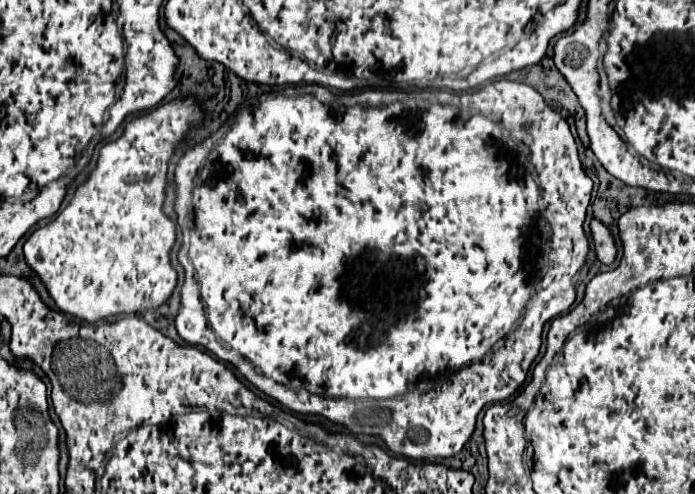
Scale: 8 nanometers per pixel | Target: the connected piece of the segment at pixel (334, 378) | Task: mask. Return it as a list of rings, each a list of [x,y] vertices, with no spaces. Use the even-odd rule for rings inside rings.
[[[493,81],[493,83],[489,83],[489,85],[487,85],[487,87],[485,87],[485,89],[483,89],[483,91],[479,91],[479,93],[475,93],[475,95],[481,95],[481,93],[483,93],[483,99],[477,99],[477,101],[475,101],[475,99],[473,99],[473,107],[479,107],[479,109],[481,109],[481,107],[493,107],[493,109],[497,109],[497,111],[493,111],[493,117],[485,117],[485,115],[481,115],[481,113],[475,113],[475,115],[473,115],[473,113],[471,113],[471,111],[467,111],[467,107],[453,107],[453,105],[449,105],[449,103],[441,103],[441,101],[439,101],[439,99],[441,99],[441,93],[427,93],[427,91],[411,91],[411,93],[405,93],[405,91],[365,91],[365,93],[357,93],[357,95],[333,95],[333,93],[331,93],[331,91],[327,91],[327,89],[323,89],[323,87],[317,87],[317,89],[313,89],[313,87],[299,87],[299,89],[297,89],[297,93],[291,93],[291,95],[283,95],[283,93],[281,93],[281,95],[271,95],[271,97],[267,97],[267,99],[263,99],[263,101],[257,101],[257,103],[255,103],[255,105],[253,105],[253,107],[251,107],[251,109],[247,109],[247,111],[243,111],[243,113],[239,113],[239,115],[237,115],[237,119],[235,119],[235,123],[233,123],[233,127],[231,127],[231,129],[229,129],[229,133],[227,133],[227,135],[225,135],[225,139],[223,139],[223,141],[221,141],[221,143],[219,143],[219,145],[217,145],[217,149],[215,149],[215,151],[213,151],[213,153],[211,153],[211,155],[209,155],[209,157],[207,157],[207,163],[205,163],[205,167],[203,167],[203,169],[201,169],[201,171],[199,171],[199,175],[201,175],[201,179],[199,179],[199,181],[197,181],[197,185],[194,185],[194,187],[193,187],[193,199],[191,199],[191,201],[190,201],[190,202],[189,202],[189,207],[193,207],[193,209],[189,209],[189,207],[181,207],[181,205],[177,205],[177,225],[178,225],[178,226],[179,226],[179,228],[181,228],[181,232],[182,232],[182,238],[183,238],[183,247],[181,247],[181,251],[179,251],[179,261],[181,261],[181,265],[183,265],[183,267],[185,267],[185,283],[183,283],[183,289],[181,289],[181,309],[179,309],[179,313],[177,313],[177,317],[175,317],[175,327],[177,327],[177,333],[179,333],[179,335],[181,335],[181,339],[183,339],[183,341],[187,341],[187,343],[191,343],[191,345],[197,345],[197,347],[203,347],[203,349],[207,349],[207,351],[211,351],[211,353],[213,353],[213,355],[215,355],[215,357],[219,357],[219,359],[221,359],[221,361],[227,361],[227,363],[231,363],[231,365],[235,365],[235,367],[237,367],[237,369],[239,369],[239,373],[241,373],[241,375],[243,375],[243,377],[245,377],[245,379],[247,379],[247,381],[251,381],[251,383],[253,383],[253,385],[255,385],[255,387],[257,387],[257,389],[261,389],[261,391],[263,391],[263,393],[265,393],[265,395],[269,395],[269,397],[273,397],[273,399],[275,399],[275,401],[279,401],[279,403],[281,403],[281,405],[285,405],[285,407],[289,407],[289,409],[293,409],[293,411],[299,411],[299,413],[319,413],[319,415],[323,415],[323,417],[327,417],[327,419],[329,419],[329,421],[333,421],[333,423],[339,423],[339,425],[345,425],[345,427],[347,427],[347,429],[349,429],[349,431],[351,431],[351,433],[355,433],[355,435],[357,435],[357,433],[367,433],[367,435],[379,435],[379,437],[381,437],[381,439],[383,439],[383,441],[385,441],[385,443],[387,443],[387,447],[389,447],[389,449],[391,449],[391,451],[393,451],[393,453],[395,453],[395,455],[403,455],[403,457],[411,457],[411,459],[425,459],[425,462],[433,462],[433,461],[436,461],[436,460],[438,460],[438,459],[443,459],[443,458],[447,458],[447,457],[451,457],[451,455],[457,455],[457,453],[459,453],[459,451],[461,451],[461,449],[463,449],[463,445],[465,445],[465,443],[467,443],[467,441],[469,441],[469,437],[471,437],[471,433],[473,433],[473,429],[475,429],[475,417],[477,417],[477,415],[479,415],[479,411],[481,411],[481,409],[483,409],[483,407],[485,407],[485,405],[487,405],[487,403],[497,403],[497,401],[505,401],[505,399],[507,399],[507,397],[511,397],[511,395],[513,395],[513,393],[515,393],[515,391],[517,391],[517,389],[519,389],[519,387],[521,387],[521,383],[523,383],[523,381],[525,381],[525,377],[527,377],[527,371],[529,371],[529,367],[531,367],[531,365],[533,365],[533,361],[535,361],[535,357],[537,357],[537,355],[539,355],[539,347],[541,347],[541,331],[543,331],[543,325],[545,325],[545,323],[547,323],[547,321],[551,321],[551,319],[555,319],[555,317],[559,317],[559,315],[563,315],[563,313],[567,313],[567,311],[569,311],[569,307],[571,307],[571,303],[573,303],[573,299],[575,299],[575,287],[573,287],[573,277],[575,277],[575,273],[577,273],[577,271],[579,271],[579,269],[581,269],[581,267],[583,267],[583,263],[585,263],[585,257],[587,257],[587,251],[589,251],[589,241],[587,241],[587,237],[585,237],[585,233],[583,233],[583,219],[585,219],[585,211],[587,211],[587,205],[589,205],[589,199],[591,199],[591,187],[593,187],[593,181],[591,181],[591,179],[589,179],[589,177],[587,177],[587,175],[585,175],[585,171],[583,171],[583,167],[581,167],[581,161],[579,161],[579,157],[577,157],[577,145],[575,145],[575,139],[573,139],[573,135],[571,135],[571,131],[569,131],[569,125],[567,125],[567,121],[565,121],[565,119],[563,119],[563,117],[561,117],[561,115],[559,115],[559,113],[555,113],[555,111],[553,111],[553,109],[551,109],[551,107],[549,107],[549,105],[547,105],[547,103],[545,103],[545,99],[543,99],[543,97],[541,97],[541,95],[539,95],[539,93],[537,93],[537,91],[535,91],[535,89],[533,89],[533,87],[529,87],[529,85],[525,85],[525,83],[517,83],[517,81]],[[539,187],[541,187],[541,203],[543,203],[543,205],[545,205],[545,217],[547,217],[547,219],[543,219],[543,211],[541,211],[541,209],[539,209]],[[499,339],[505,339],[505,341],[503,341],[503,345],[501,345],[501,349],[497,349],[497,351],[495,351],[495,349],[493,349],[493,347],[495,347],[495,343],[497,343],[497,341],[499,341]],[[399,401],[401,401],[401,403],[403,403],[403,405],[405,405],[405,407],[403,407],[403,411],[401,411],[401,409],[399,409]]]

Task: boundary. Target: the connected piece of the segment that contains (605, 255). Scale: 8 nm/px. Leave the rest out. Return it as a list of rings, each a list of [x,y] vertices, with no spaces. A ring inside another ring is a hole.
[[[593,219],[591,221],[591,237],[593,237],[593,243],[595,243],[595,255],[597,259],[603,263],[603,265],[611,265],[615,261],[615,243],[613,243],[613,237],[609,233],[609,229]]]

